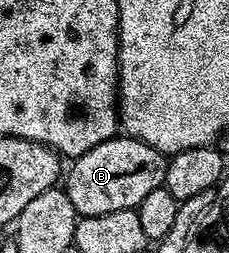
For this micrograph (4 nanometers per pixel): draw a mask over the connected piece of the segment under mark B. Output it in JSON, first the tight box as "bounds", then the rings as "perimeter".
{"bounds":[64,134,167,217],"perimeter":[[[119,134],[112,140],[100,142],[100,146],[92,146],[92,150],[71,163],[74,164],[71,168],[69,165],[64,176],[64,190],[79,217],[112,214],[112,210],[137,209],[147,194],[165,185],[166,162],[167,157],[163,153],[144,141]]]}

